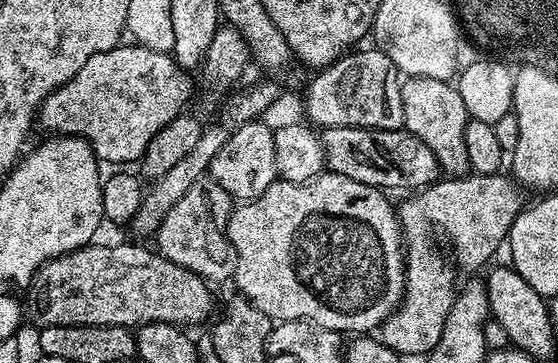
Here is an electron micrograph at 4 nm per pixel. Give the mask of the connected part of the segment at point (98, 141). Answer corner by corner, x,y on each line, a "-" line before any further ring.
122,44
91,56
67,84
47,95
41,101
39,126
53,136
73,134
87,139
102,163
137,164
154,136
188,107
185,105
193,94
189,78
172,53

